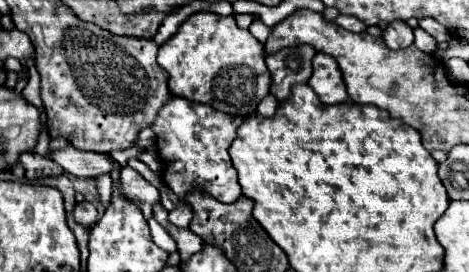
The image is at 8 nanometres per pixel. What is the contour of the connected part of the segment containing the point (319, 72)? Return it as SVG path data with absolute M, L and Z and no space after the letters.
M317 52L317 56L313 58L313 76L309 78L309 86L317 92L323 104L341 104L347 100L341 70L329 54Z

